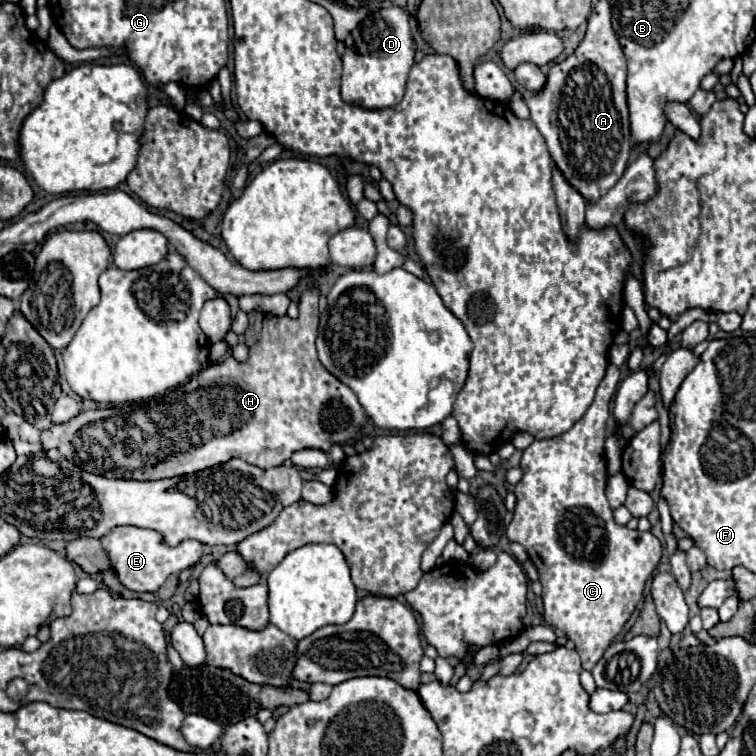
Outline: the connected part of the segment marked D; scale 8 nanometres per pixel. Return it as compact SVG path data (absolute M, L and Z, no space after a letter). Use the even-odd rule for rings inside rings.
M387 7L371 13L345 39L341 97L365 109L395 107L403 99L407 73L415 63L415 43L409 25L409 15L401 7Z

